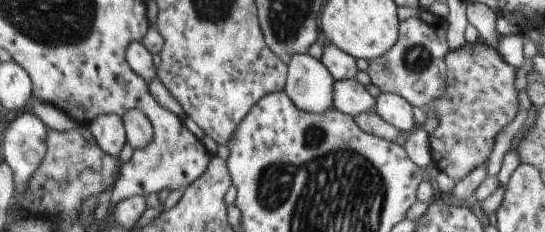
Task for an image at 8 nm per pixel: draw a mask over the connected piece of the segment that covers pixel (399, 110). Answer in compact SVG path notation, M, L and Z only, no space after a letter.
M379 93L374 98L373 111L387 124L393 125L399 132L409 133L417 125L413 119L411 105L393 93Z

